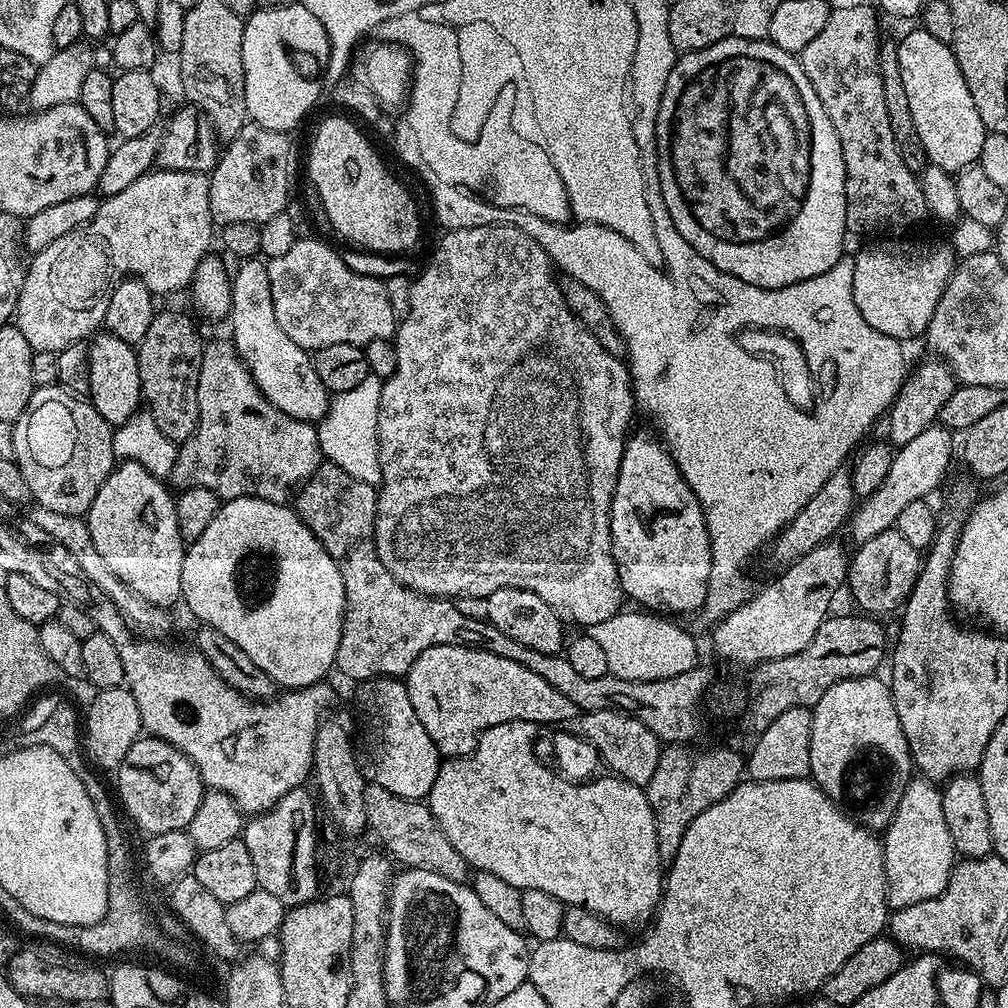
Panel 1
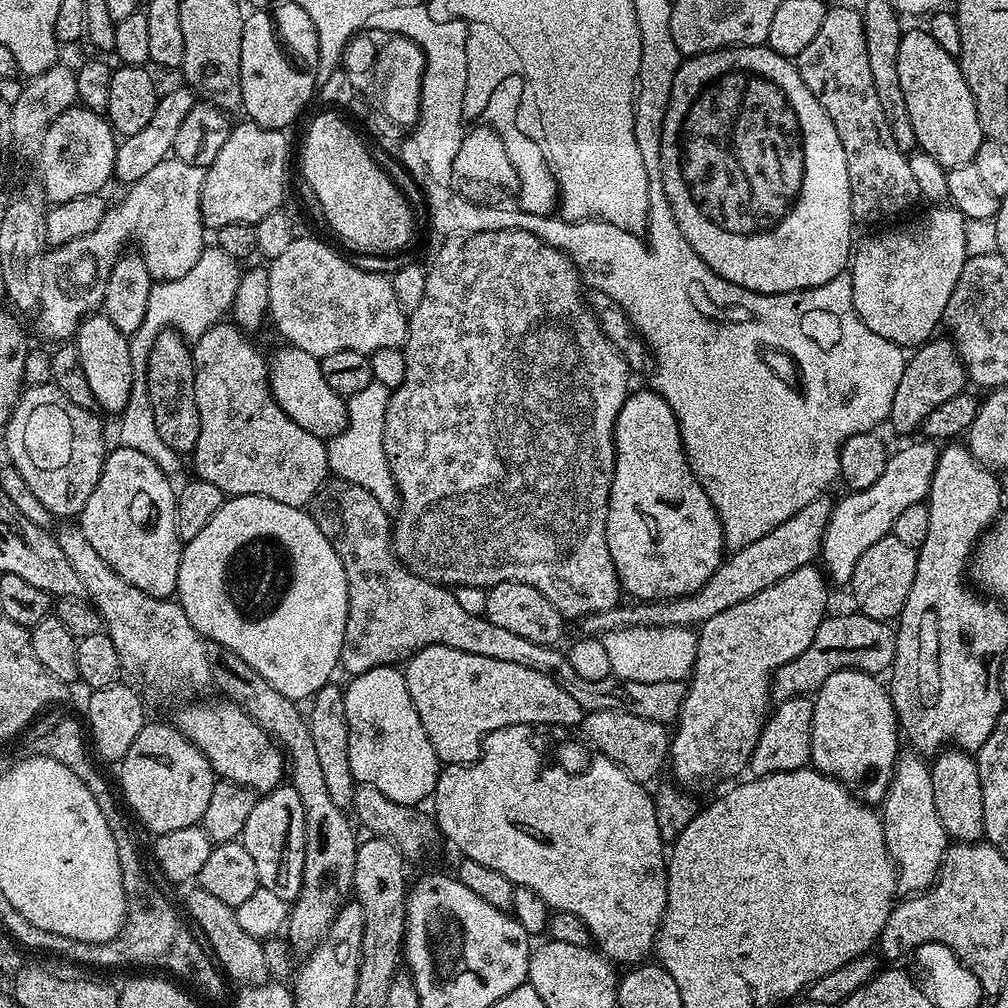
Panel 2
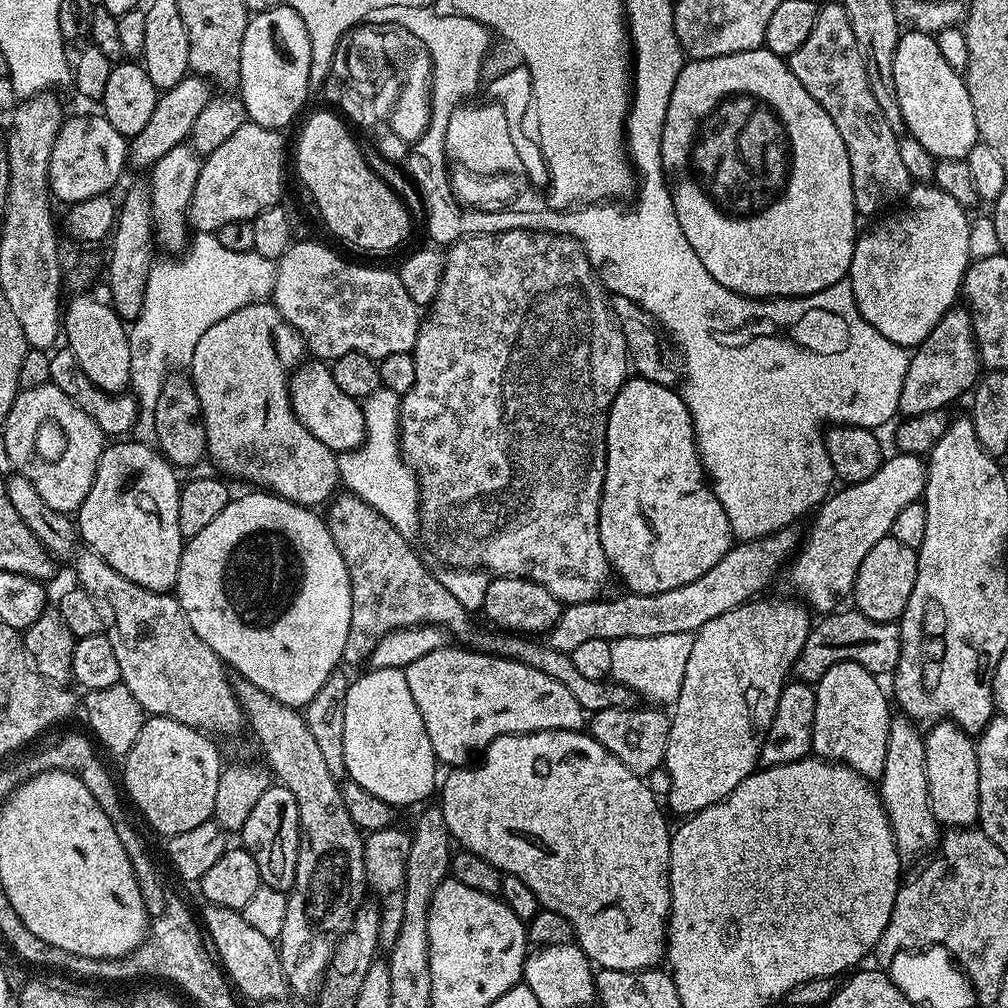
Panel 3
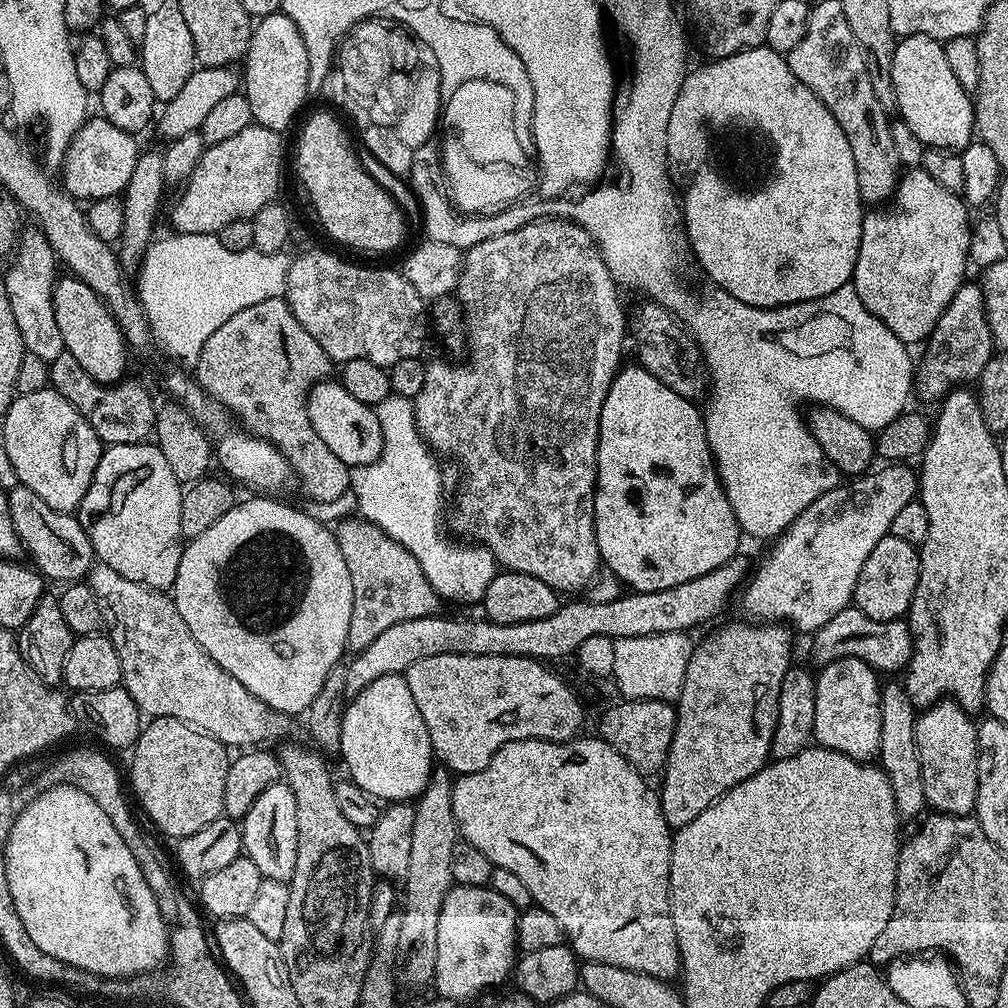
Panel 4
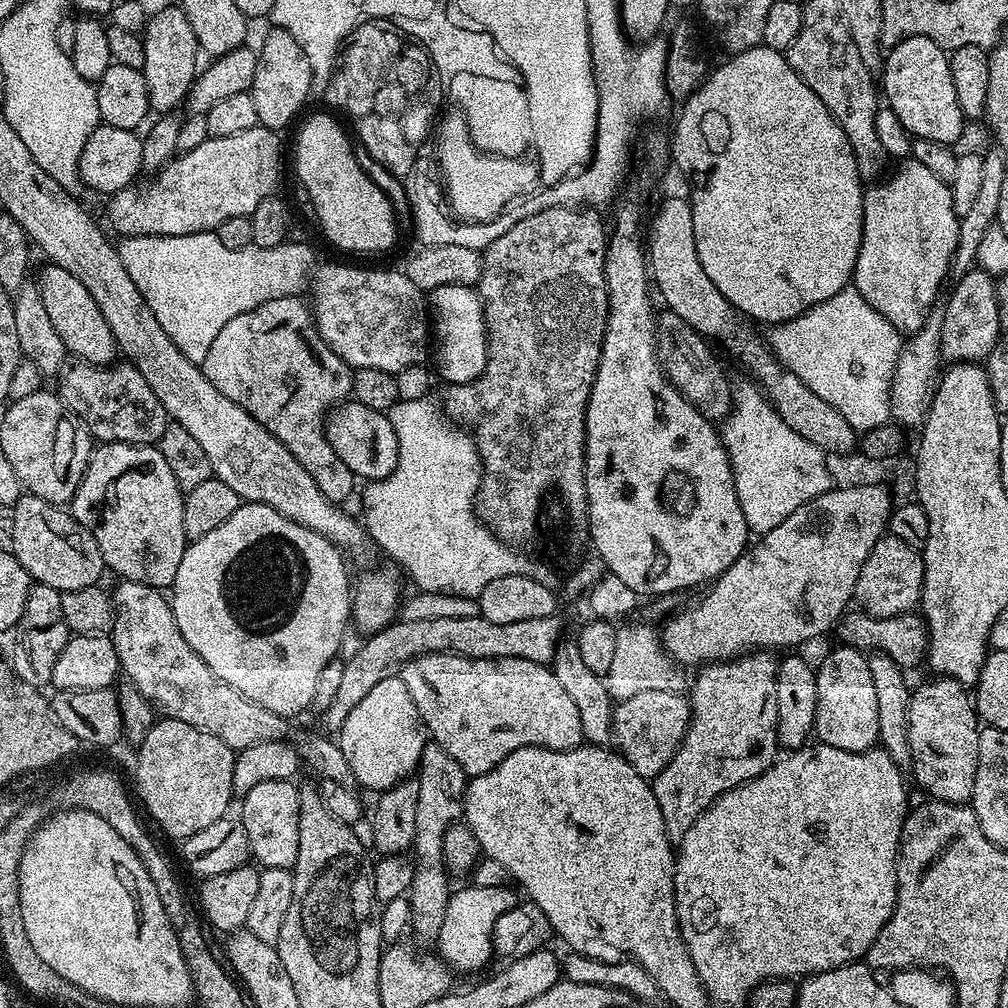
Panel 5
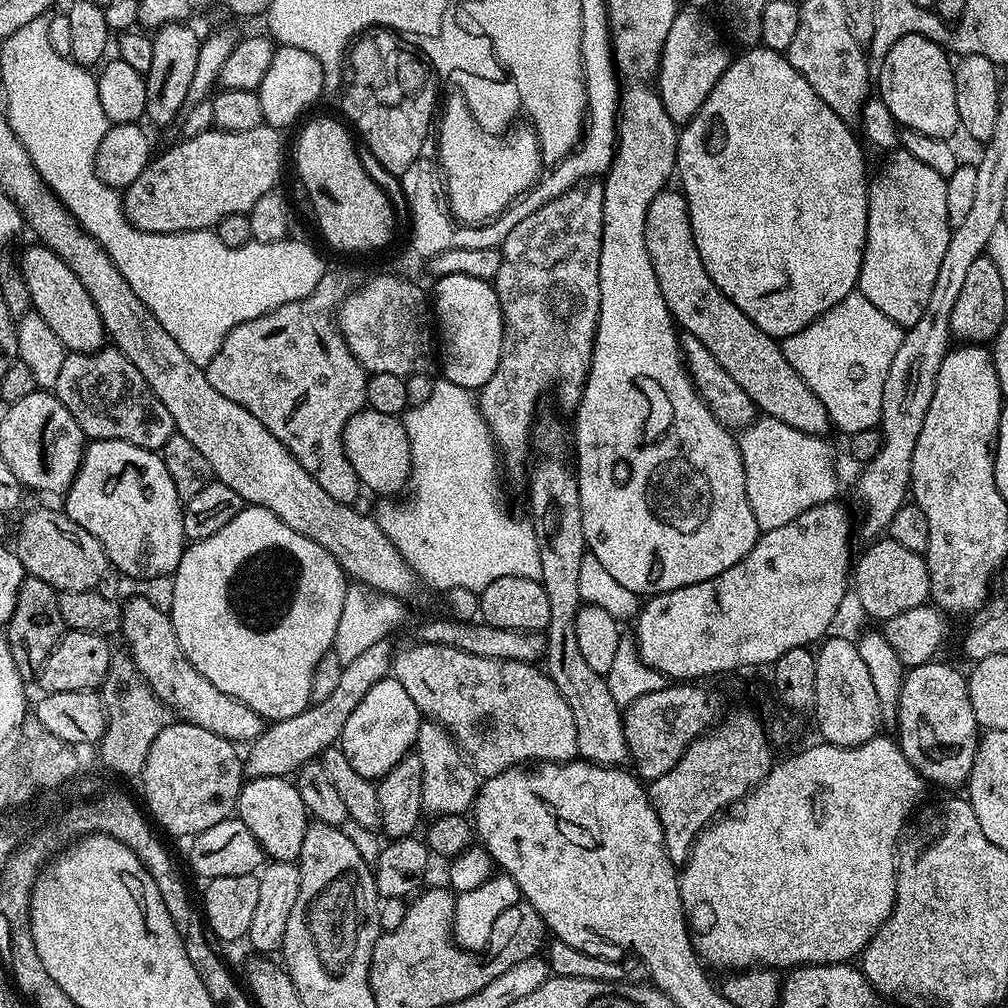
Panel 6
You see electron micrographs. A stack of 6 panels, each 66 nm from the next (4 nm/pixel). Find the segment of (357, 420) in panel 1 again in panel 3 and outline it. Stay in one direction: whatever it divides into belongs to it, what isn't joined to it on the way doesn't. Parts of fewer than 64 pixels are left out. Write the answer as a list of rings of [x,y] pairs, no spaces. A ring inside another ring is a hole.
[[[382,386],[364,397],[362,407],[366,418],[364,443],[352,452],[337,455],[340,483],[351,495],[374,506],[403,536],[415,537],[420,526],[420,483],[400,455],[400,397]]]

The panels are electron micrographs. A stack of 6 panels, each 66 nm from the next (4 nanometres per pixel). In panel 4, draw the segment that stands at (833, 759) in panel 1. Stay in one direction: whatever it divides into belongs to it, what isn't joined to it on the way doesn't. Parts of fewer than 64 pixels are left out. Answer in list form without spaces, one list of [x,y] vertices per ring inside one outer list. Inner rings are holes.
[[[851,656],[831,660],[819,669],[816,676],[814,702],[815,743],[822,748],[833,748],[855,760],[865,762],[879,757],[882,742],[882,710],[880,709],[881,681],[878,673],[865,660]]]

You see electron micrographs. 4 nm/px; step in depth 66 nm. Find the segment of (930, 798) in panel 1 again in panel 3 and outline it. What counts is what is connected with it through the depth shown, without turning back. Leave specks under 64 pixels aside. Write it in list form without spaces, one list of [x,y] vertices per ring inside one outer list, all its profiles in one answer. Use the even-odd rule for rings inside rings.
[[[893,715],[890,722],[890,738],[886,742],[886,766],[878,781],[878,791],[884,801],[884,809],[888,812],[896,848],[901,857],[920,856],[928,851],[931,853],[937,847],[942,828],[936,823],[934,810],[930,810],[924,736],[908,715]]]

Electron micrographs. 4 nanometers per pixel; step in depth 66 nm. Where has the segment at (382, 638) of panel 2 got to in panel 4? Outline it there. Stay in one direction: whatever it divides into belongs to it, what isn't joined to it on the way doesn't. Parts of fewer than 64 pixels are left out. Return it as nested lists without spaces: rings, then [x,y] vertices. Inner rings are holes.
[[[355,518],[344,520],[335,525],[336,541],[346,558],[346,570],[350,570],[352,583],[352,617],[348,631],[348,648],[353,653],[366,650],[382,630],[390,630],[397,622],[406,622],[410,618],[437,615],[441,607],[440,595],[426,582],[418,558],[406,550],[394,538],[390,538],[378,526],[369,520]]]

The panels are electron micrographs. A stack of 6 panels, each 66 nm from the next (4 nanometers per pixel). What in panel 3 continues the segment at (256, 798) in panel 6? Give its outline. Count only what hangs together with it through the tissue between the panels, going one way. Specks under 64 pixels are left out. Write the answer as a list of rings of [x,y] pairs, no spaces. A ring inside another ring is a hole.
[[[283,786],[267,788],[254,805],[250,818],[246,818],[242,829],[243,847],[258,862],[258,874],[263,887],[273,888],[279,892],[291,892],[296,877],[296,863],[300,849],[300,819],[298,802],[290,790]]]

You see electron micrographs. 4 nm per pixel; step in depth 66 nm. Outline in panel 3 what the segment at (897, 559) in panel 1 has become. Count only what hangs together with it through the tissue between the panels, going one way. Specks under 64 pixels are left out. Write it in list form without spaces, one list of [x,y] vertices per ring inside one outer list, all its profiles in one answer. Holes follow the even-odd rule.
[[[892,535],[882,538],[870,549],[870,554],[862,558],[862,566],[858,566],[858,578],[850,593],[856,599],[855,611],[861,612],[874,622],[891,624],[899,621],[906,610],[906,602],[910,602],[910,590],[914,590],[914,582],[918,578],[917,549],[902,546]]]

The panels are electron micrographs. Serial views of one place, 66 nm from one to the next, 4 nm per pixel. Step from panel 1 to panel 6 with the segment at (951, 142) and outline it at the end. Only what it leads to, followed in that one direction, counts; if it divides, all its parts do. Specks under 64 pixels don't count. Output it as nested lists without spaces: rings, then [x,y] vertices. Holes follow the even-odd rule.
[[[906,34],[890,46],[890,54],[879,61],[880,92],[878,99],[890,106],[897,124],[922,134],[947,140],[960,128],[958,102],[954,102],[954,64],[949,53],[930,38]]]

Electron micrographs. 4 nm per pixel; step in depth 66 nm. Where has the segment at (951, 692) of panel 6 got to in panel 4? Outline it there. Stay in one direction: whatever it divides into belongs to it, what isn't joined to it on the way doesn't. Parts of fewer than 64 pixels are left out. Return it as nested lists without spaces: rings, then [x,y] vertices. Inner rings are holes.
[[[945,698],[916,717],[916,741],[920,755],[924,799],[932,812],[971,816],[978,798],[977,721],[959,704]]]

